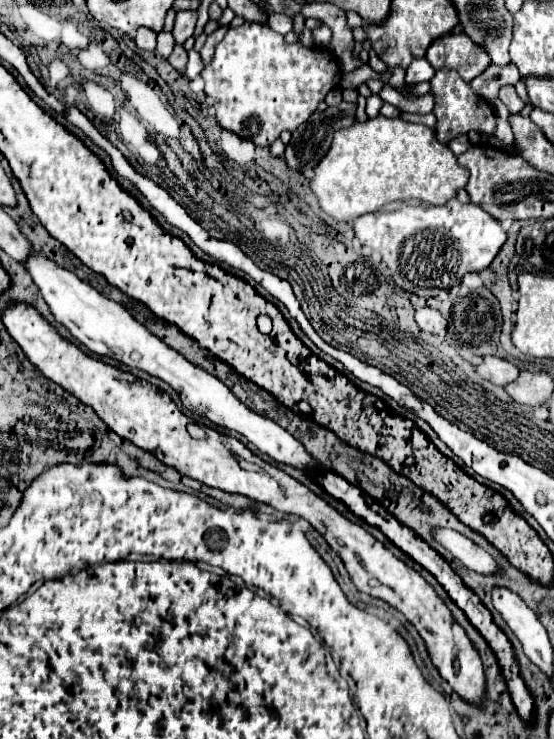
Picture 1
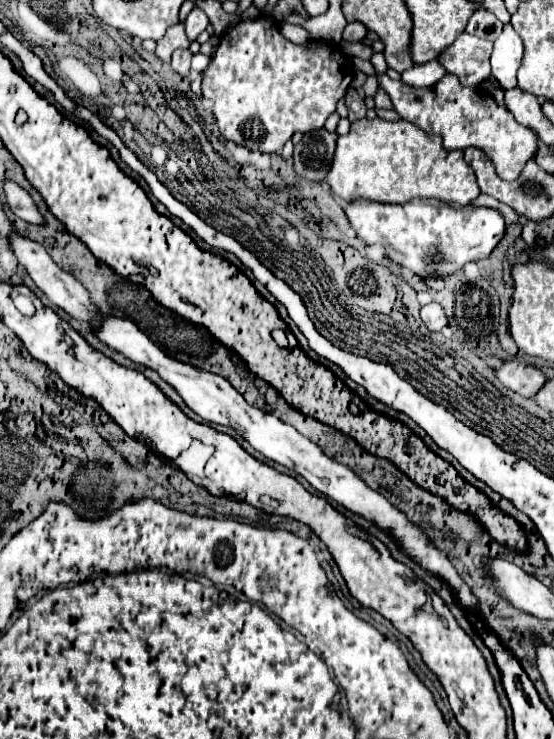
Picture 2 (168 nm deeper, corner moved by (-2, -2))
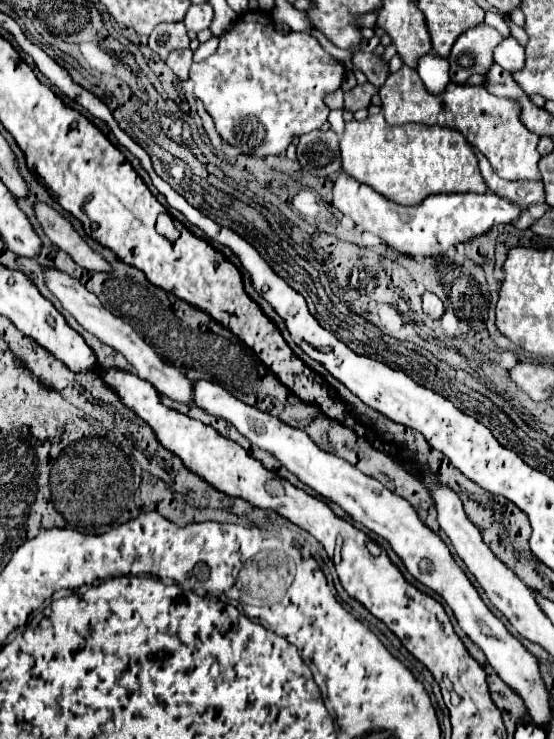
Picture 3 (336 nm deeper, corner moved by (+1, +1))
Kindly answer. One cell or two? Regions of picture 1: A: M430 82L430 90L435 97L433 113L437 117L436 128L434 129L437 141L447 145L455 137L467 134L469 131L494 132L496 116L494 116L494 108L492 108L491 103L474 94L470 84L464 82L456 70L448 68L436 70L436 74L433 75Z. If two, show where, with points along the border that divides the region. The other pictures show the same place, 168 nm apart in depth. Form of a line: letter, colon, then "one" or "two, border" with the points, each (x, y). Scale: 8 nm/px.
A: one

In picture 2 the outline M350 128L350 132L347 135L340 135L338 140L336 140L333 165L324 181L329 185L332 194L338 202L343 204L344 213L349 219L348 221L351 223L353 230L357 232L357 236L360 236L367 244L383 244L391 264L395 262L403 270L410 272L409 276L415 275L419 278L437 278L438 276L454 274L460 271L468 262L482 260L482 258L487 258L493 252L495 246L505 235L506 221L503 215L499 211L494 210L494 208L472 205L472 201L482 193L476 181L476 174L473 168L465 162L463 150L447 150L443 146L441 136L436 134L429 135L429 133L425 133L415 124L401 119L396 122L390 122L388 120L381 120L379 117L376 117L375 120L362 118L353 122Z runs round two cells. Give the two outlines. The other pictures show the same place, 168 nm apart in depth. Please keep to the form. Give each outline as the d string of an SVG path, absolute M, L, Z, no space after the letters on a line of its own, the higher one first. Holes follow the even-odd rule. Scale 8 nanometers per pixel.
M379 117L375 120L359 119L350 128L347 135L338 136L333 165L324 178L338 202L344 204L351 200L367 199L398 205L415 198L427 198L466 206L482 194L473 168L465 162L464 151L445 149L441 136L429 135L406 120L390 122Z
M415 198L405 204L356 199L343 204L344 213L367 244L383 244L391 264L399 264L409 276L437 278L460 271L471 261L487 258L505 235L506 221L494 208L462 206L436 199Z

